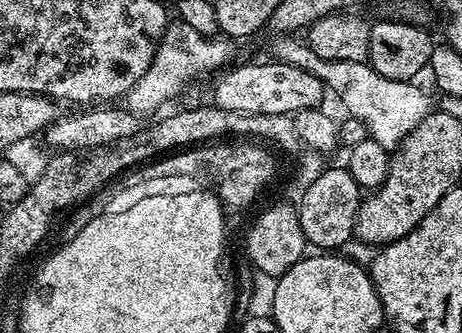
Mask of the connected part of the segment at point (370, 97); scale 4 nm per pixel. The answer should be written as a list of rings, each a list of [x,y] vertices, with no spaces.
[[[287,35],[278,38],[273,47],[274,58],[289,66],[300,67],[321,79],[330,92],[332,90],[339,96],[340,103],[348,109],[346,112],[365,123],[370,140],[381,143],[381,147],[389,151],[398,149],[407,133],[413,131],[413,127],[417,127],[417,123],[421,123],[421,119],[432,112],[433,105],[419,83],[385,79],[385,75],[378,73],[367,61],[321,59],[305,41],[297,40]]]

